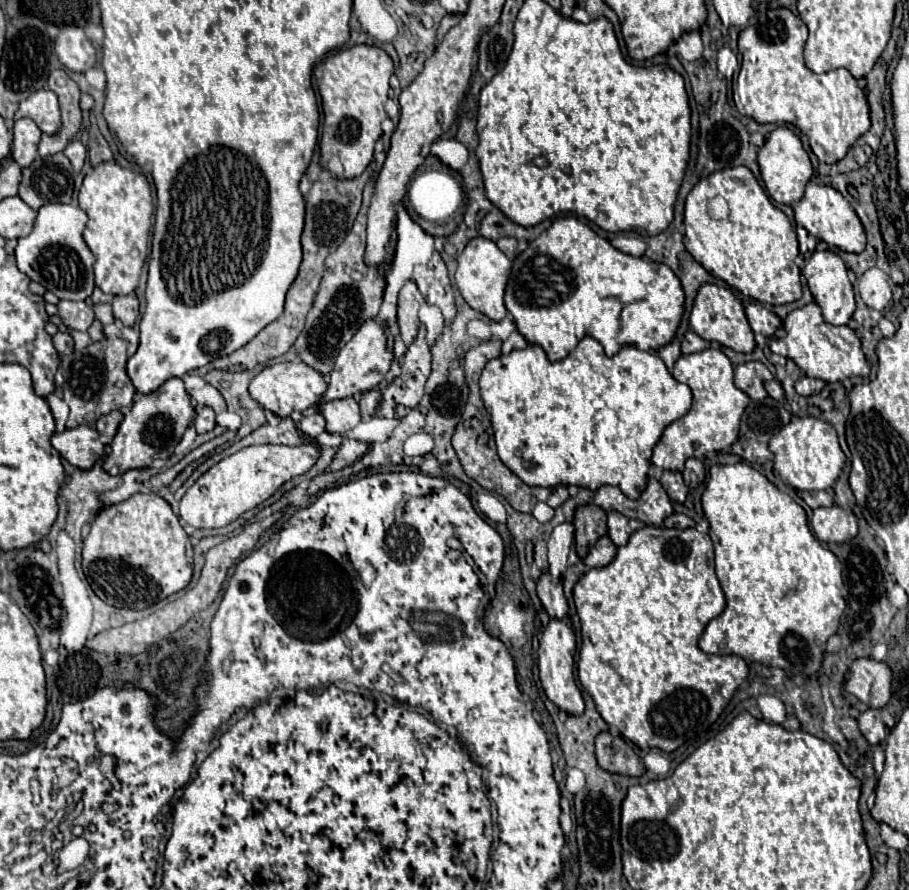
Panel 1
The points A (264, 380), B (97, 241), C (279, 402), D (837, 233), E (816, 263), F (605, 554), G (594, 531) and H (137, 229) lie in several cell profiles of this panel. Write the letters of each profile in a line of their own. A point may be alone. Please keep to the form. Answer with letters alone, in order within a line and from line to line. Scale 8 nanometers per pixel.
A C
B H
D
E
F
G

